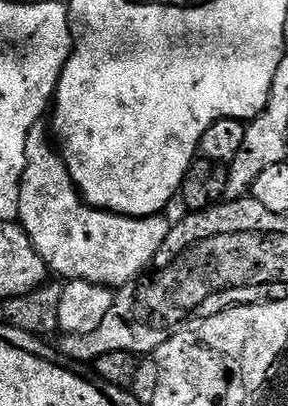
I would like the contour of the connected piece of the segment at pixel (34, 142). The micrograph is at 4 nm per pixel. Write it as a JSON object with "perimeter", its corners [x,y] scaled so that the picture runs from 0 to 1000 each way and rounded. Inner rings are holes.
{"perimeter":[[[128,305],[90,335],[90,414],[76,424],[63,483],[69,525],[63,544],[104,581],[118,611],[174,658],[177,672],[212,675],[194,680],[222,690],[299,690],[378,709],[413,709],[441,695],[472,692],[528,653],[535,631],[549,611],[563,611],[601,549],[580,547],[569,527],[535,527],[521,537],[441,537],[420,527],[389,527],[375,517],[330,517],[323,507],[309,507],[264,470],[257,443],[170,323],[156,313],[153,320],[149,308]]]}

